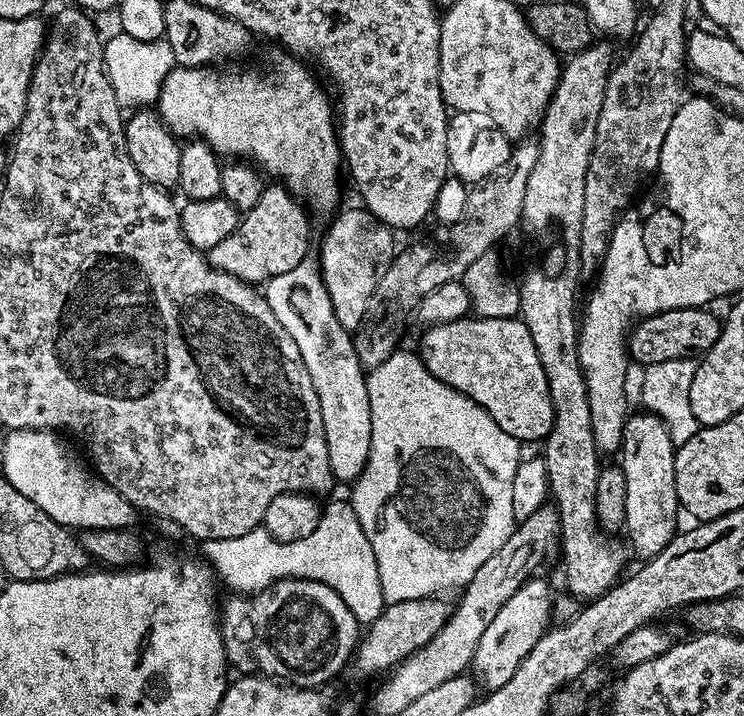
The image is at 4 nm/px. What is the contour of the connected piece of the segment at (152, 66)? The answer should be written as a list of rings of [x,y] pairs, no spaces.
[[[118,32],[105,41],[104,62],[108,69],[115,100],[126,110],[147,107],[159,99],[160,87],[176,66],[176,59],[166,39],[142,42],[140,39]]]

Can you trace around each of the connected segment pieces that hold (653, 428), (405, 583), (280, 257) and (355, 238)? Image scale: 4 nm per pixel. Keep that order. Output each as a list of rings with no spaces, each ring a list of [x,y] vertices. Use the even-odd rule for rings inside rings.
[[[647,410],[641,413],[641,416],[629,415],[625,420],[624,443],[620,446],[619,455],[624,456],[622,469],[626,480],[626,535],[632,539],[632,548],[640,558],[651,558],[658,555],[678,532],[678,501],[674,486],[676,448],[659,417]]]
[[[397,350],[393,352],[390,358],[386,358],[386,362],[375,365],[367,373],[366,383],[368,401],[370,402],[370,450],[364,469],[360,471],[360,475],[351,485],[351,488],[353,488],[350,503],[355,514],[360,518],[361,528],[373,548],[385,601],[388,604],[397,604],[407,600],[426,600],[435,597],[437,594],[444,594],[447,588],[457,587],[456,589],[459,589],[466,585],[468,580],[474,578],[475,571],[499,550],[502,544],[506,542],[504,536],[510,538],[513,529],[517,526],[518,509],[512,504],[511,486],[514,482],[515,470],[522,461],[521,441],[515,440],[510,434],[506,434],[494,422],[494,418],[490,418],[490,414],[486,414],[486,410],[482,410],[482,406],[478,406],[469,396],[446,386],[438,378],[434,378],[434,374],[430,374],[430,370],[426,370],[424,361],[415,351],[403,352],[403,350]],[[383,484],[385,508],[364,508],[364,488],[380,488]]]
[[[283,186],[275,187],[265,187],[264,193],[260,196],[260,205],[257,208],[251,208],[249,212],[243,213],[242,219],[234,231],[206,252],[210,267],[230,274],[234,278],[244,281],[245,284],[260,286],[276,275],[293,270],[298,262],[302,261],[304,256],[310,252],[310,246],[308,246],[309,213],[306,211],[305,205],[293,196],[287,188]]]
[[[360,206],[342,211],[326,232],[322,248],[318,251],[322,278],[331,301],[332,313],[336,321],[349,332],[356,331],[365,321],[368,302],[377,284],[378,287],[380,284],[377,265],[387,267],[394,258],[396,250],[393,236],[393,231],[387,225]]]

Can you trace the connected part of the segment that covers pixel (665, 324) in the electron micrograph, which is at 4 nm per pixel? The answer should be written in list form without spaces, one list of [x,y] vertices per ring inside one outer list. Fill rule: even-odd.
[[[675,308],[645,316],[635,321],[634,327],[626,337],[626,352],[640,363],[640,366],[671,359],[699,358],[718,342],[722,327],[721,317],[704,308]],[[632,355],[632,356],[631,356]]]

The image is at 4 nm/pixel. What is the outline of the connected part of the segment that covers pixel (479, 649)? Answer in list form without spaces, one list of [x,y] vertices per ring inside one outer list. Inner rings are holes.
[[[529,577],[504,603],[477,642],[470,670],[475,681],[487,691],[500,689],[506,682],[510,682],[526,654],[534,648],[538,638],[544,636],[550,626],[548,620],[551,610],[554,610],[554,600],[552,604],[547,582],[536,577]]]

